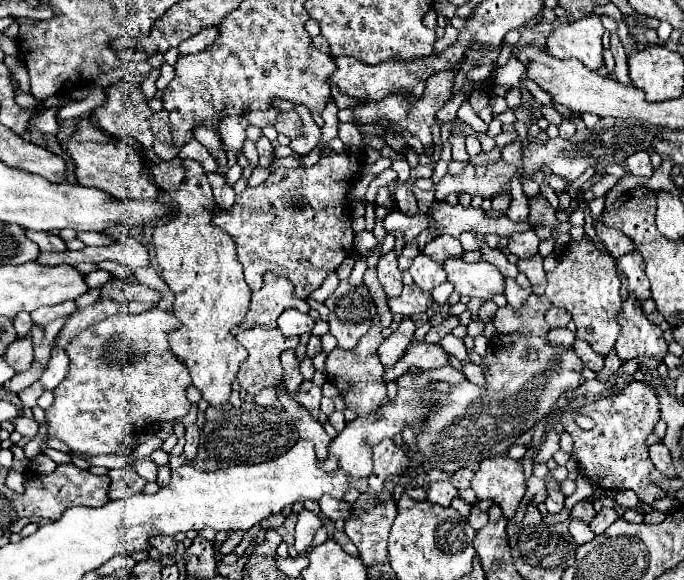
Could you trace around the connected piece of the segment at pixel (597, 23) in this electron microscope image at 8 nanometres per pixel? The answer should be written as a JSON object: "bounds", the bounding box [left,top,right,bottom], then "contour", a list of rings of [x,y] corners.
{"bounds":[545,16,605,68],"contour":[[[585,16],[571,24],[559,24],[549,36],[545,50],[555,58],[577,58],[585,68],[603,66],[601,36],[605,28],[599,16]]]}

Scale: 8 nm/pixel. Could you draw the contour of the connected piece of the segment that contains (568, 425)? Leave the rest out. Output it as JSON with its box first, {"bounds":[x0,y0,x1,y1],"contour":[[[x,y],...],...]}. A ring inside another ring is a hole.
{"bounds":[561,382,665,504],"contour":[[[629,382],[619,394],[603,396],[601,400],[587,404],[579,410],[565,412],[561,416],[561,424],[565,432],[573,438],[573,454],[583,468],[583,474],[603,490],[633,490],[641,502],[653,504],[655,500],[663,498],[665,492],[647,480],[653,464],[647,454],[645,440],[653,432],[653,426],[659,420],[659,404],[657,394],[645,382]],[[577,416],[587,416],[595,422],[591,430],[583,430],[577,424]]]}

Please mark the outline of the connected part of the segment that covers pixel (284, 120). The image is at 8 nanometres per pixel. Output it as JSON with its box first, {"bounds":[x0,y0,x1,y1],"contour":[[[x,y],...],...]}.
{"bounds":[275,110,301,138],"contour":[[[295,110],[281,112],[275,122],[275,128],[277,128],[277,132],[281,132],[289,138],[297,138],[297,136],[301,136],[301,118],[297,116]]]}

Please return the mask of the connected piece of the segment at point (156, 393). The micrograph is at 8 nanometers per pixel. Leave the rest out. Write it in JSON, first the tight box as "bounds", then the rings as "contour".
{"bounds":[45,308,191,456],"contour":[[[151,308],[143,314],[115,314],[91,328],[83,330],[71,344],[67,346],[67,354],[71,358],[69,376],[53,390],[55,402],[49,410],[45,410],[49,436],[65,442],[73,452],[95,456],[115,454],[119,444],[127,434],[137,434],[141,428],[151,426],[155,422],[171,422],[175,418],[183,418],[191,402],[187,400],[187,388],[191,386],[191,376],[187,366],[171,352],[169,334],[175,332],[179,320],[171,316],[171,312]]]}

